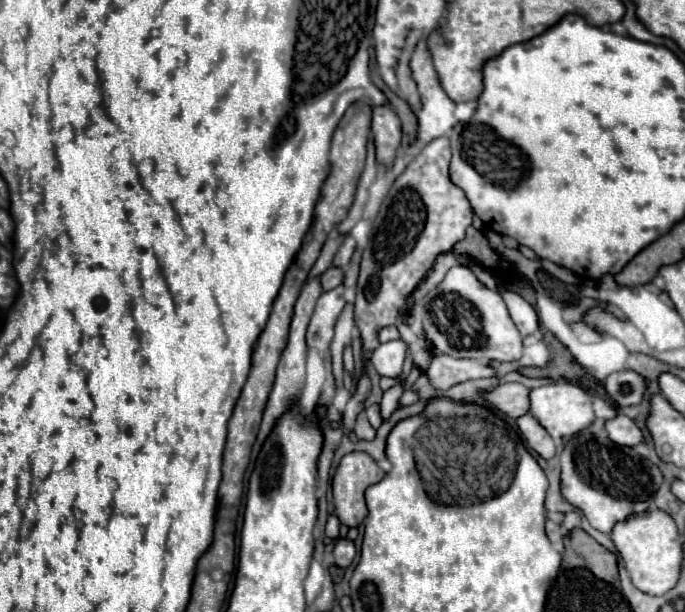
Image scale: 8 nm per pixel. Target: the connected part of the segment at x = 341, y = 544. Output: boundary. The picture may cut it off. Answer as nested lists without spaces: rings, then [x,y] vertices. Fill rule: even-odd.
[[[339,539],[337,545],[335,545],[333,555],[335,555],[337,567],[343,567],[343,569],[345,569],[345,567],[349,567],[349,565],[353,563],[353,559],[355,559],[355,545],[353,545],[349,539]]]

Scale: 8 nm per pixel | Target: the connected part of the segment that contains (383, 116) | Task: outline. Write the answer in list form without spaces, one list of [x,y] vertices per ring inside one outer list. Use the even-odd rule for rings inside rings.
[[[373,107],[371,115],[371,137],[377,147],[377,161],[391,165],[395,159],[395,149],[401,141],[401,123],[393,109]]]

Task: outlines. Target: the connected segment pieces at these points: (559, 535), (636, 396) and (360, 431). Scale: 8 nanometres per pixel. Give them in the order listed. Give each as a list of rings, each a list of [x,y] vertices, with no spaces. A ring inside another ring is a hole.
[[[547,519],[547,525],[545,525],[545,531],[547,531],[547,537],[551,543],[559,543],[563,539],[563,531],[561,531],[561,525],[553,523],[551,519]]]
[[[617,371],[617,373],[611,373],[603,381],[603,387],[607,391],[609,401],[621,409],[627,405],[641,403],[643,391],[645,391],[645,381],[641,375],[637,375],[633,371]]]
[[[359,413],[357,423],[355,423],[353,431],[355,431],[357,439],[365,439],[365,441],[375,439],[375,433],[377,433],[377,431],[375,431],[375,429],[369,425],[369,421],[367,421],[367,415],[365,415],[365,413]]]

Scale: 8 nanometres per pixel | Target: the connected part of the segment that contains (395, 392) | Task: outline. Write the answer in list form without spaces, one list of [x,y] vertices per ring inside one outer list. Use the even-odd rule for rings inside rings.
[[[403,383],[391,387],[389,391],[383,393],[383,401],[381,401],[381,417],[383,417],[383,421],[389,421],[389,417],[399,409],[401,393],[403,393]]]

